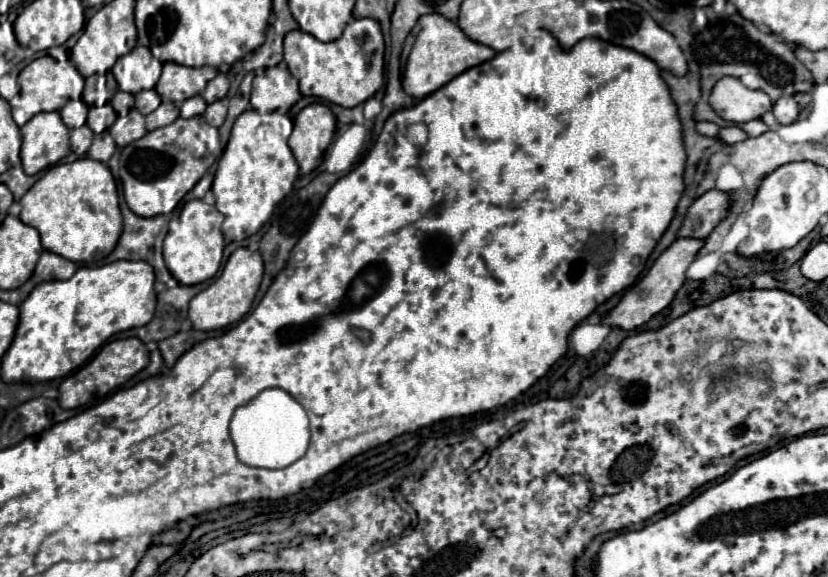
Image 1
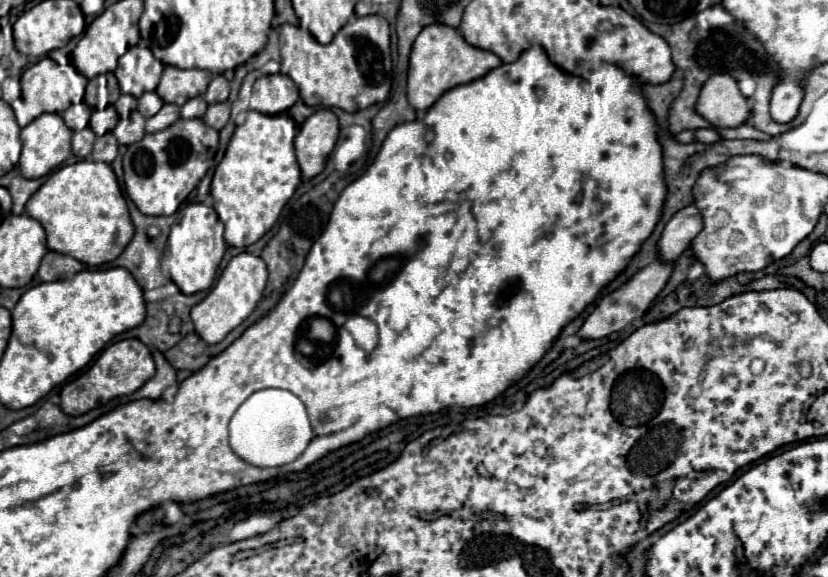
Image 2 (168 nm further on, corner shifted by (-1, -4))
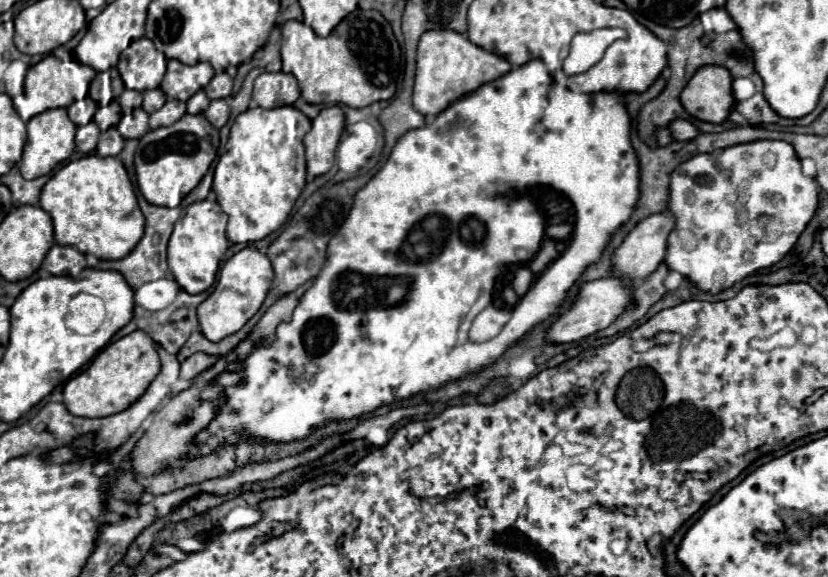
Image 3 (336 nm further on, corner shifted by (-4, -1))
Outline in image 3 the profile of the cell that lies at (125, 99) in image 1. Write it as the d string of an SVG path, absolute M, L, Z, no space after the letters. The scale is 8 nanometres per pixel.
M125 89L123 93L121 93L121 97L119 97L119 103L121 103L121 109L123 109L123 113L131 113L133 109L137 109L139 105L141 105L141 93L139 91L129 91L129 89Z

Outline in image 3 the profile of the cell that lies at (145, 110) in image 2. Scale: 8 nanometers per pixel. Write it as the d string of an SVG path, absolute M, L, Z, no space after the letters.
M151 89L143 93L143 109L147 113L153 113L165 105L165 93L161 89Z

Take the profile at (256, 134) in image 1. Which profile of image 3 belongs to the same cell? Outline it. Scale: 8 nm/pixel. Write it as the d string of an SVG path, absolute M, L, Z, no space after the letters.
M253 107L235 117L227 151L219 157L213 177L217 203L229 215L227 237L231 243L259 241L287 221L305 187L303 137L309 129L309 117L295 107Z

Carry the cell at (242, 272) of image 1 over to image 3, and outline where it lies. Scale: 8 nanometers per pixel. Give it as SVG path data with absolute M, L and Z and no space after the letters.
M245 247L239 253L235 253L221 267L215 291L197 309L197 319L203 335L209 341L221 341L237 333L263 305L267 291L271 287L271 281L273 281L273 267L263 253L259 253L253 247Z

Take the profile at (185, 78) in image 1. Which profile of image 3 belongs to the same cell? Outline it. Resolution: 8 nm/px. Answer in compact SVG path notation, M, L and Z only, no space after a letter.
M171 59L167 63L167 73L161 81L161 89L169 99L187 101L191 95L203 89L211 81L213 75L215 71L209 63L183 65L181 61Z

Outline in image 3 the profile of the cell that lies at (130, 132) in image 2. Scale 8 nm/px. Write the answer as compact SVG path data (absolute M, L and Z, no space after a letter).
M141 107L133 109L129 115L123 115L117 129L125 139L139 139L149 131L149 115Z

